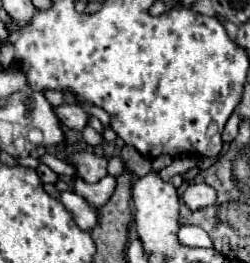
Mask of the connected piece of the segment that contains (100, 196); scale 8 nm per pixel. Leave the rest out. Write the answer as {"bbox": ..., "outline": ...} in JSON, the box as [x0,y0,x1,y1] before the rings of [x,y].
{"bbox":[69,175,115,209],"outline":[[[107,175],[105,179],[93,183],[93,185],[85,183],[83,179],[73,179],[73,183],[69,187],[69,191],[81,195],[95,209],[103,207],[109,201],[113,189],[115,189],[115,177],[111,177],[111,175]]]}

